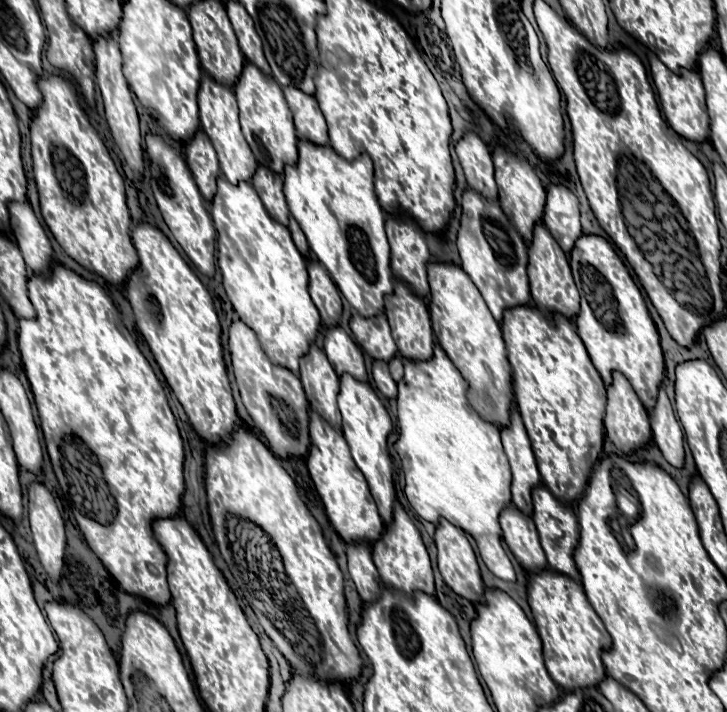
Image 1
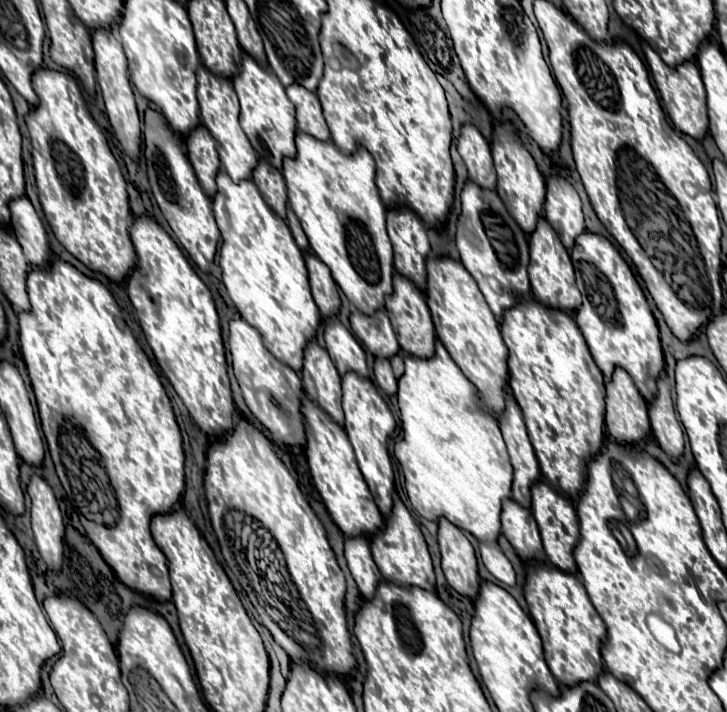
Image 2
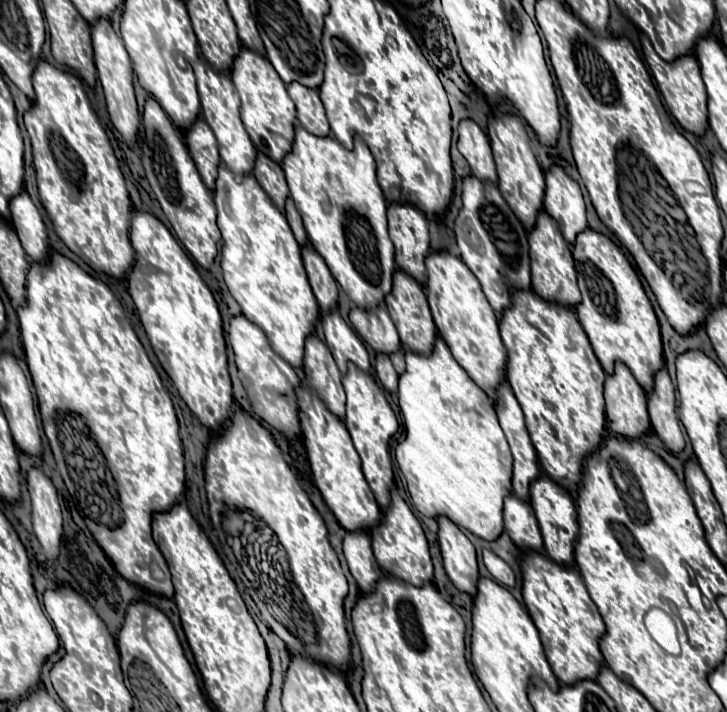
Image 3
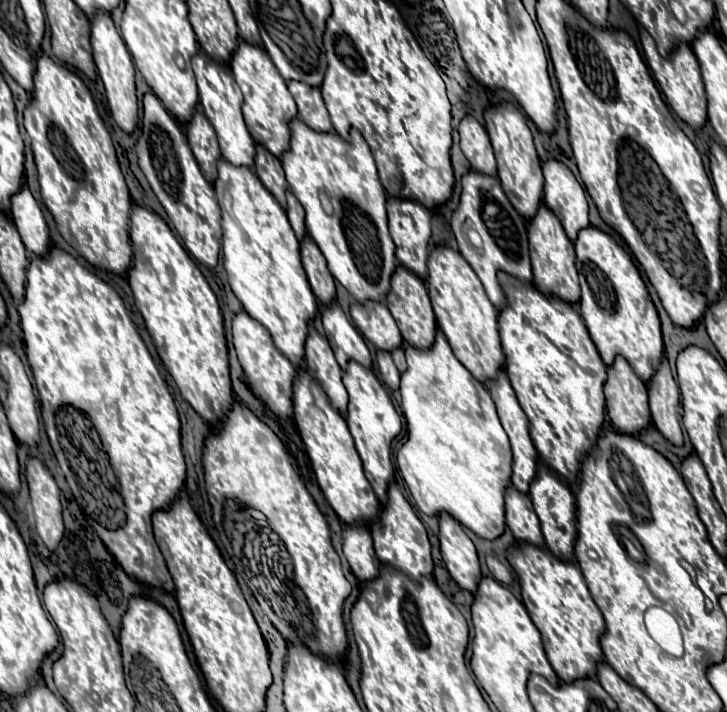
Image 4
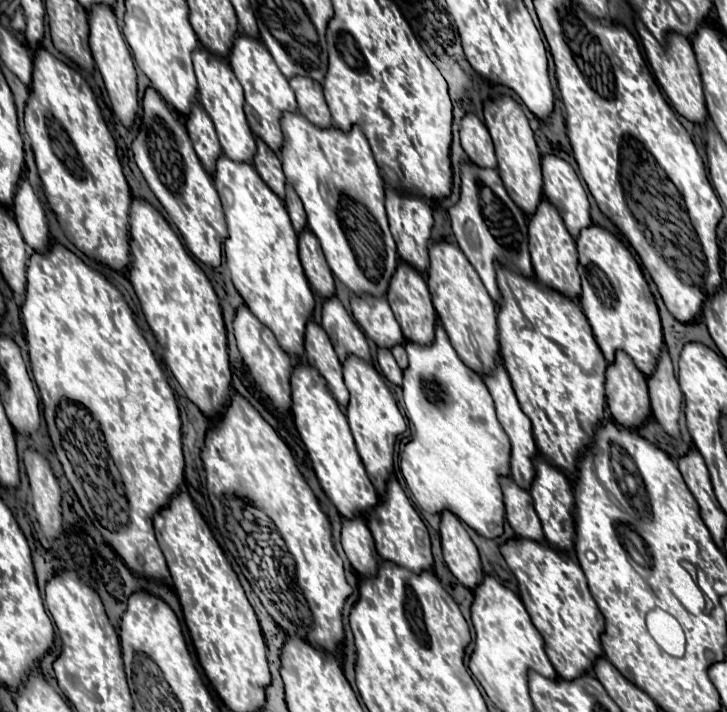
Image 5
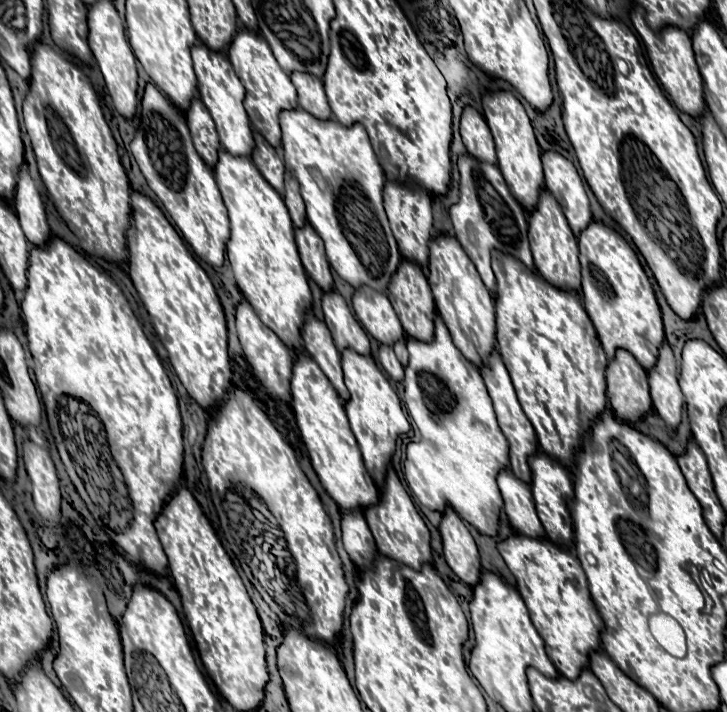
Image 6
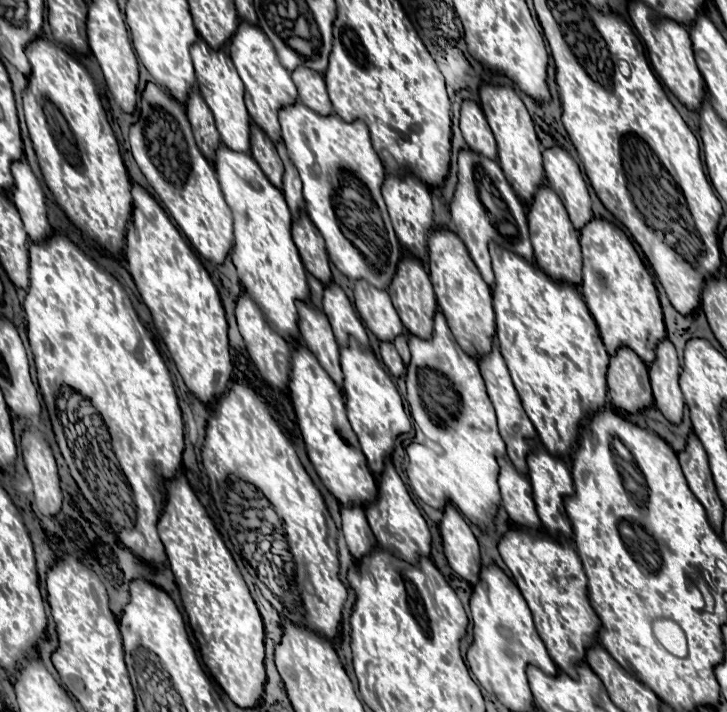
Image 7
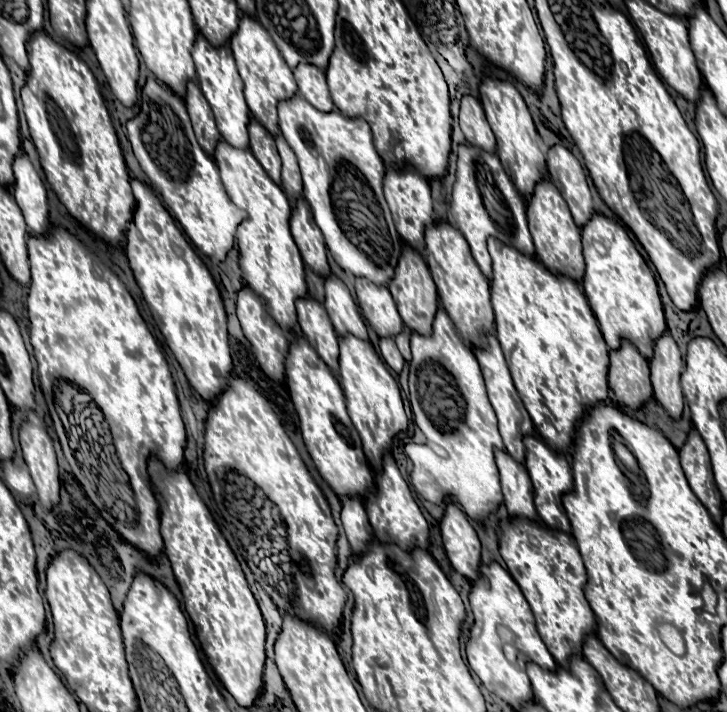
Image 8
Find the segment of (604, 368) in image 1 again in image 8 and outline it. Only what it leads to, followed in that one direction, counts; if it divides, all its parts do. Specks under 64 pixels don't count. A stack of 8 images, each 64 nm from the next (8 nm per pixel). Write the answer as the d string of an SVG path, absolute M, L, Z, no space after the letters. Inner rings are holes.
M594 214L592 220L582 226L582 244L586 258L582 286L600 322L606 344L616 350L620 340L628 338L640 350L640 354L652 358L654 340L666 332L666 320L658 294L658 284L646 260L636 250L628 232L602 214ZM600 246L604 248L604 254L598 252Z

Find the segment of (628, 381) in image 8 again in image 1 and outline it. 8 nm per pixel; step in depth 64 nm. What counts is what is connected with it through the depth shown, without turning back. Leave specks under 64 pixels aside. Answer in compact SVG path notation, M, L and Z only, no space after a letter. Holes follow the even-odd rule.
M614 372L614 382L608 386L604 426L608 440L626 454L646 444L652 436L648 412L638 400L632 384L620 372Z

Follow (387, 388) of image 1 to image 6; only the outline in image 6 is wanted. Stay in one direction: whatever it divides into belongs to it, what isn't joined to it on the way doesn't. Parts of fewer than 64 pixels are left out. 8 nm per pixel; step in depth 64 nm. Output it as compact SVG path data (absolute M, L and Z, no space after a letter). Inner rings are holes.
M382 344L380 346L380 364L384 366L384 370L390 374L390 378L392 380L402 380L404 378L404 368L402 368L402 364L398 362L398 358L396 358L396 354L394 354L394 350L392 350L392 346L386 346L386 344Z

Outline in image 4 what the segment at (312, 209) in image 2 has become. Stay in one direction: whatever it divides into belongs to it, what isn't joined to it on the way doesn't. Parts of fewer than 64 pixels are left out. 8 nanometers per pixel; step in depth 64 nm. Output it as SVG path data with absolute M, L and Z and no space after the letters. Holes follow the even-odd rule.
M298 118L290 120L288 128L290 148L280 160L294 196L306 210L308 236L312 236L326 256L332 276L358 302L384 300L398 262L394 242L388 234L386 192L366 140L354 128L350 140L330 132L316 132Z

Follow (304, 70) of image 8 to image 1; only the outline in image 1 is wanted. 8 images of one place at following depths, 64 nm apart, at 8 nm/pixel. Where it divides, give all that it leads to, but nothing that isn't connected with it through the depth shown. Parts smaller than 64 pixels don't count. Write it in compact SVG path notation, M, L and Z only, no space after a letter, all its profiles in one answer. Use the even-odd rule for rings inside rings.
M284 88L286 102L294 114L294 124L296 124L296 134L298 138L306 138L314 144L326 146L328 144L328 128L326 120L320 112L320 106L314 96L304 94L298 88Z

